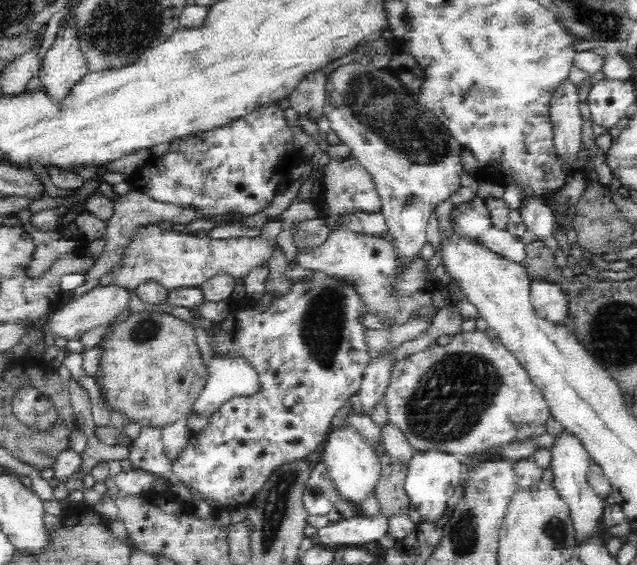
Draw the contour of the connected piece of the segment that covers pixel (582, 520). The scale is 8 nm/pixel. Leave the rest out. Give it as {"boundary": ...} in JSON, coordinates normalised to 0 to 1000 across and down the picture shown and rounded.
{"boundary":[[[882,759],[882,766],[871,772],[868,789],[865,791],[865,830],[868,842],[867,860],[876,871],[876,876],[893,894],[893,906],[906,945],[906,965],[932,940],[937,943],[953,943],[947,927],[947,901],[950,885],[936,876],[932,867],[926,865],[922,850],[922,835],[929,816],[926,804],[920,798],[918,788],[893,763]]]}

